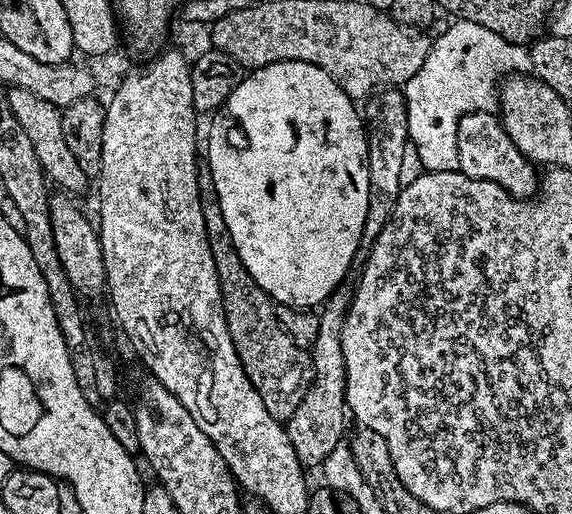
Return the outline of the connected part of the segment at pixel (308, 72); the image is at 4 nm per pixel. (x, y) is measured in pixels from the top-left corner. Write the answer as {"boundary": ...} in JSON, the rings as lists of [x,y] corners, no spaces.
{"boundary":[[[287,60],[286,62],[272,62],[258,70],[248,71],[242,77],[241,83],[236,86],[231,92],[231,96],[227,96],[227,100],[221,106],[220,110],[212,115],[213,123],[209,126],[209,162],[207,168],[213,177],[213,187],[217,193],[217,203],[223,212],[223,220],[227,224],[227,232],[231,236],[231,240],[235,244],[235,252],[239,252],[239,260],[243,260],[243,268],[247,268],[247,272],[255,280],[255,284],[259,284],[259,288],[263,288],[263,292],[267,292],[270,299],[274,303],[281,306],[295,306],[298,308],[317,308],[324,303],[325,299],[342,285],[341,282],[345,278],[345,273],[349,270],[349,265],[353,262],[353,257],[356,256],[357,250],[362,249],[361,237],[363,236],[363,224],[367,220],[367,196],[369,195],[369,173],[367,172],[367,144],[365,143],[365,128],[363,125],[362,115],[355,107],[354,99],[347,96],[347,92],[343,92],[343,88],[339,88],[339,84],[335,84],[335,80],[331,80],[331,76],[327,76],[327,72],[323,72],[323,68],[319,68],[315,64],[307,64],[299,60]]]}

